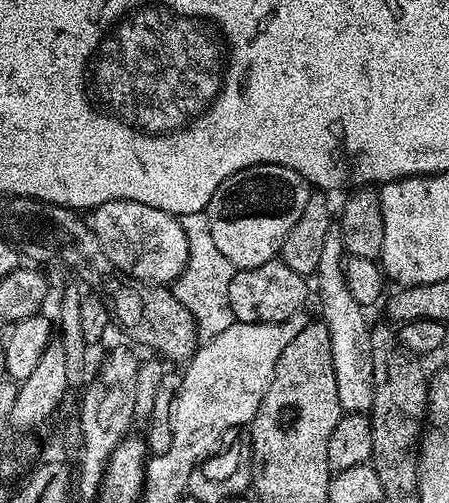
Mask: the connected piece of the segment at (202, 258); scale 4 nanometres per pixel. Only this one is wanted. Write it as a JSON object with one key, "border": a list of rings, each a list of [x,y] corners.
{"border":[[[206,212],[182,215],[179,220],[185,231],[187,259],[185,269],[173,284],[173,290],[177,299],[194,317],[200,340],[206,341],[223,333],[234,322],[228,293],[229,284],[237,269],[214,243]]]}

